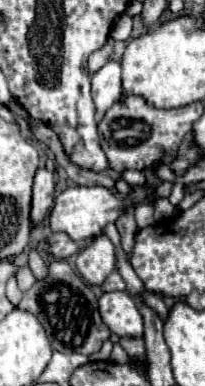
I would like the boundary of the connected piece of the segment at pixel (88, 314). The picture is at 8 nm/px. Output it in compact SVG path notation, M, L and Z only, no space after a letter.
M59 259L49 265L49 273L43 281L35 281L35 285L23 293L19 309L37 315L55 351L77 351L81 355L91 355L97 353L103 341L111 335L109 327L101 321L97 297L89 285L65 261Z

